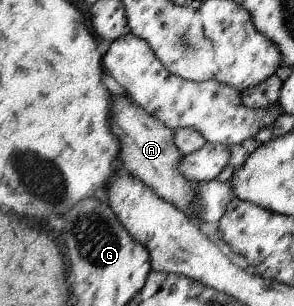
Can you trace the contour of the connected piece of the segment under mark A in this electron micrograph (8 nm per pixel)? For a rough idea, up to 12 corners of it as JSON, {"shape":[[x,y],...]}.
{"shape":[[128,96],[113,98],[119,159],[161,199],[199,211],[179,171],[174,130]]}

